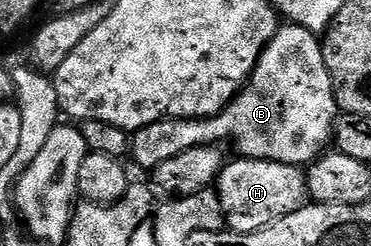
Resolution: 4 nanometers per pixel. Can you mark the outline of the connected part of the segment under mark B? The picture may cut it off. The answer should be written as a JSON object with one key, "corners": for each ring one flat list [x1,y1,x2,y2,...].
{"corners":[[287,23,279,27,272,42,268,42,268,46,260,54,250,79,242,85,238,95,222,111,214,116,206,116,203,120,152,122,139,132,133,133,128,144,128,156,140,167,152,170,160,166,160,162,168,162,168,158,176,158,176,154,184,154,184,150,209,144,226,146,226,143,230,143,234,144,235,150,238,151,235,153,239,157,248,160,271,160,281,164,309,166,327,151,339,115,338,101,334,99,334,83,324,62,319,37,299,24]]}

